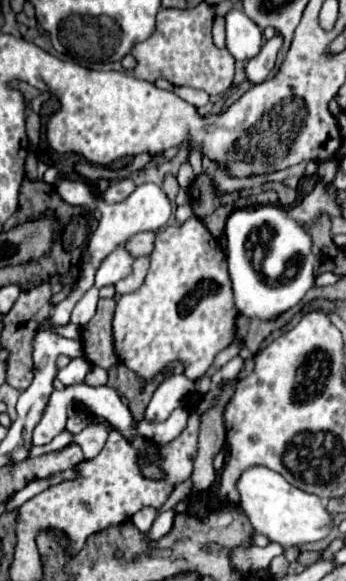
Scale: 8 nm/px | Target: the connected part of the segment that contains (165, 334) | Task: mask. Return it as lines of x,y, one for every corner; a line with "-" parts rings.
198,217
188,219
180,227
166,227
158,237
154,231
136,233
128,239
126,249
134,257
152,253
152,263
142,287
122,295
118,301
114,315
118,361
142,381
156,377
172,361
180,361
184,375
196,381
212,367
214,357
234,341
238,313
232,301
232,281
228,281
224,251

